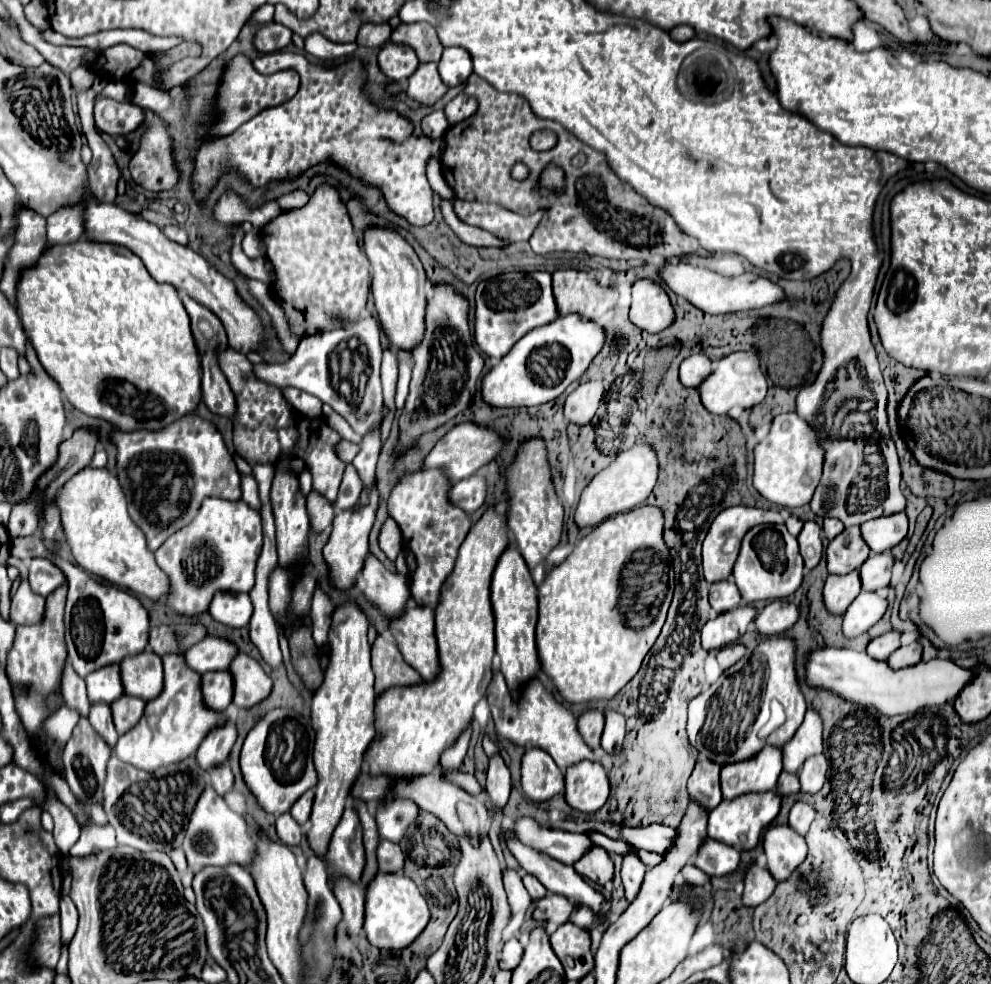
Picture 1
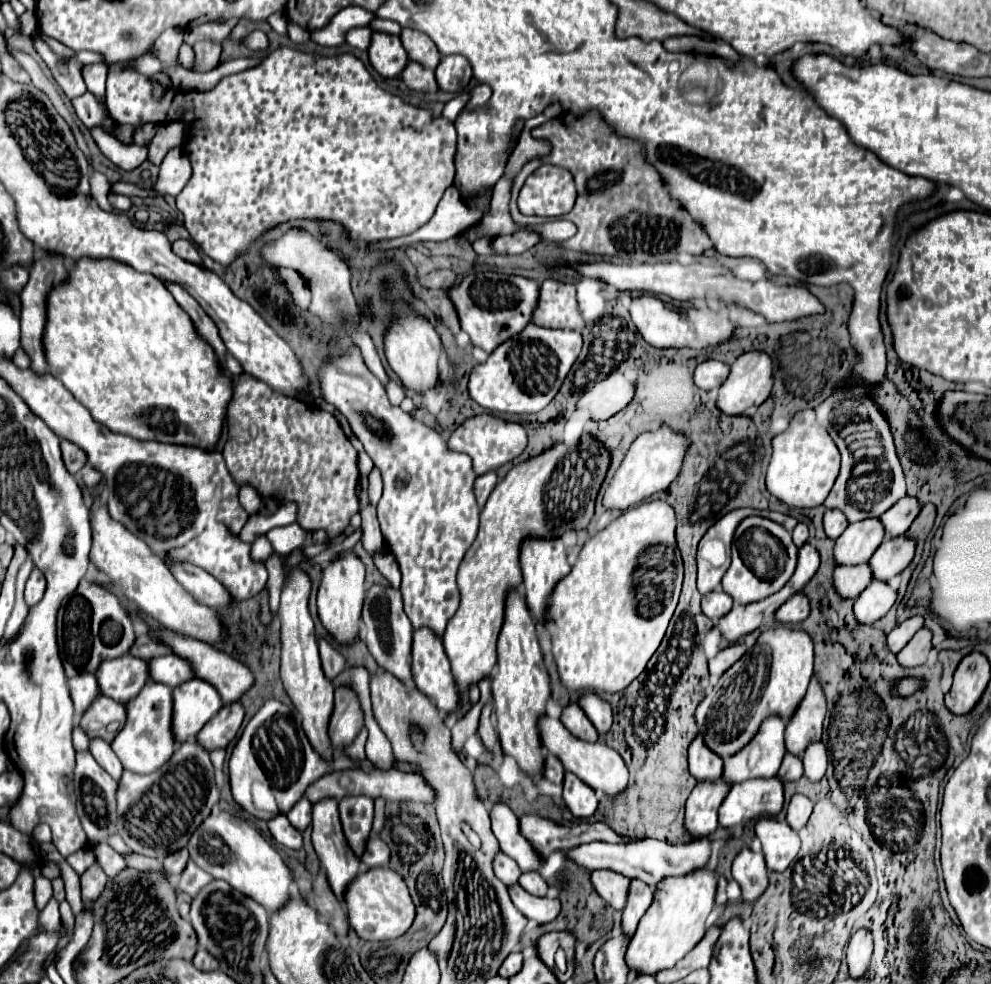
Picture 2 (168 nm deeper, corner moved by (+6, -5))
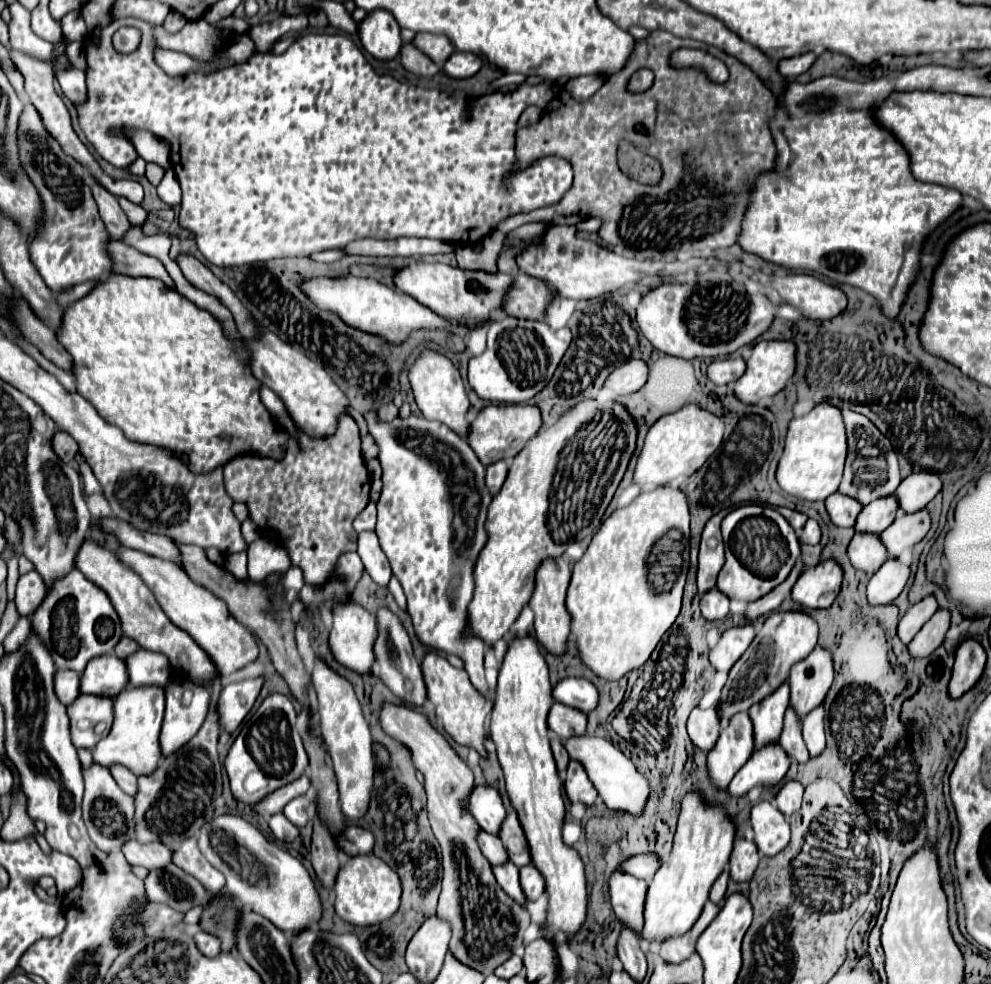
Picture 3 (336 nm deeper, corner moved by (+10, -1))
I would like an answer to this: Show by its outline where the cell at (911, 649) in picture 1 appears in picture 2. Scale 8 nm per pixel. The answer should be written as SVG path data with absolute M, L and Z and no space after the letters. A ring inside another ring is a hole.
M921 629L913 639L897 653L897 663L901 667L919 667L925 663L927 655L931 651L931 633L927 629Z

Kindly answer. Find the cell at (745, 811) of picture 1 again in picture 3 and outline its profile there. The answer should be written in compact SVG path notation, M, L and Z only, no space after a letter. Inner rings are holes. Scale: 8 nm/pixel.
M769 743L757 749L743 765L743 769L729 783L729 793L733 797L741 797L749 793L755 785L777 785L789 769L789 755L779 743Z

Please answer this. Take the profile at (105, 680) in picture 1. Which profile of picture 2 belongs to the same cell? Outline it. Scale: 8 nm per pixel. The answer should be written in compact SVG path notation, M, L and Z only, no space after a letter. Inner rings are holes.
M85 673L81 677L71 679L71 699L75 703L75 715L81 717L99 695L99 683L93 673Z

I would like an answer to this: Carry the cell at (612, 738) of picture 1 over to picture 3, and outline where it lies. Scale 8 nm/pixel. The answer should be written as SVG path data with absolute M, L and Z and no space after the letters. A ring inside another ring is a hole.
M565 677L553 687L553 699L583 713L589 713L597 707L599 695L591 681L583 677Z

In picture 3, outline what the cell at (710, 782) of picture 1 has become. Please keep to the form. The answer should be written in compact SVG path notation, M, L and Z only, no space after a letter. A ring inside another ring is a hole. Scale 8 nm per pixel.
M715 703L709 709L695 707L691 711L691 717L687 721L687 731L691 741L705 753L713 749L717 743L717 733L721 729L721 715L719 715L719 703Z

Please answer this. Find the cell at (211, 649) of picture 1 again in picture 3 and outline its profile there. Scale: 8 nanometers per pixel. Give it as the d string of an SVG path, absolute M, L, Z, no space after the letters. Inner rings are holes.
M139 649L137 653L125 659L125 665L129 671L129 687L143 687L143 685L165 687L169 681L173 681L169 659L165 659L163 653Z

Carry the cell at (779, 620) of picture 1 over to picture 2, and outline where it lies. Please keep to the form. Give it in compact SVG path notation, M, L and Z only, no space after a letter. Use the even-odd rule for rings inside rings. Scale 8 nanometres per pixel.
M795 593L791 599L787 599L777 611L775 621L779 623L799 623L809 615L809 601L801 597L801 593Z

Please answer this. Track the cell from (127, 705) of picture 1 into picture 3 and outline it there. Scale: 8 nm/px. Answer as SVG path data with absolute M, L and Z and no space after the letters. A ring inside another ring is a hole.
M79 695L67 707L71 743L77 749L93 749L105 733L109 733L113 723L111 699L95 695Z

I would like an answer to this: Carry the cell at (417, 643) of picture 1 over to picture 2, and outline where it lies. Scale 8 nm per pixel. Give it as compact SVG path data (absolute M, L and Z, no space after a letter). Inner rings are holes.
M415 629L413 631L413 647L411 647L411 673L413 673L413 681L417 685L417 689L421 689L435 705L439 711L447 713L447 715L455 715L461 717L471 703L467 701L463 707L457 707L457 689L453 685L453 675L451 675L451 667L447 661L447 655L443 651L443 643L439 637L435 637L435 633L431 629Z

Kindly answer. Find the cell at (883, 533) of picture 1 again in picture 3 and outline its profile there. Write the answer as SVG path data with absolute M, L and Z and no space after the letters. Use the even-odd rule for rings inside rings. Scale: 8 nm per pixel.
M919 471L919 473L911 473L909 477L905 477L901 485L897 487L895 495L899 499L901 511L915 513L917 509L925 509L927 503L941 491L941 487L943 483L939 475Z

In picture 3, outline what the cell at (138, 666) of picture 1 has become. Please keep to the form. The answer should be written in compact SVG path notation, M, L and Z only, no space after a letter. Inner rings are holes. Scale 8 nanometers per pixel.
M101 655L89 661L81 675L81 693L99 697L117 697L127 685L125 663L115 655Z

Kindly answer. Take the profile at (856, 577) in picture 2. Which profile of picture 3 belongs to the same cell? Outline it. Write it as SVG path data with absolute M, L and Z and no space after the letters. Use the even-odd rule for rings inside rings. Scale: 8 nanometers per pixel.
M857 533L849 543L847 553L853 567L869 575L873 575L887 561L887 549L881 541L881 533Z

